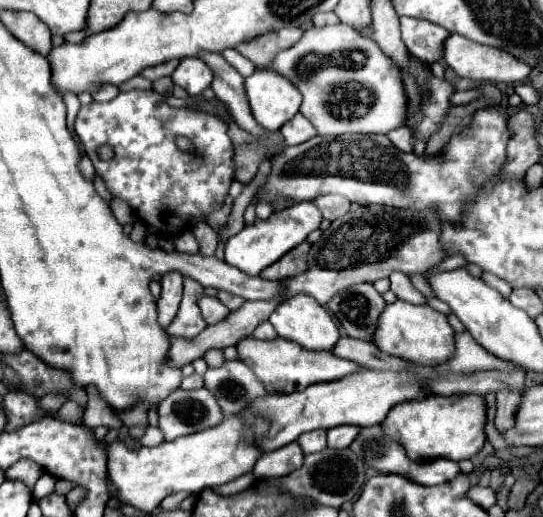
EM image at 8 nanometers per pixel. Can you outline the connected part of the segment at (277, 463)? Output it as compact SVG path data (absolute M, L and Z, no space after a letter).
M292 442L292 444L284 446L284 448L262 454L258 458L258 462L254 464L254 476L258 480L280 478L280 476L286 476L292 470L300 468L302 462L304 462L304 452L302 452L298 442Z

